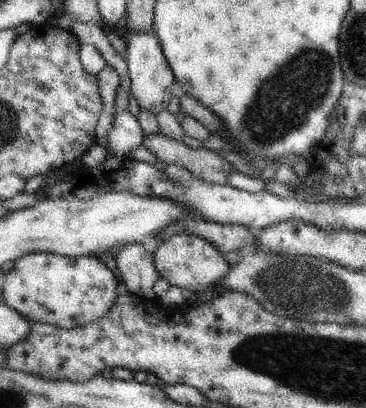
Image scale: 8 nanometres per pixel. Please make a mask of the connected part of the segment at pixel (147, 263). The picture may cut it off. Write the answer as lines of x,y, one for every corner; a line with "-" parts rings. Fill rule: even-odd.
135,242
122,245
120,250
115,261
130,293
146,300
157,299
154,285
160,275
151,245

